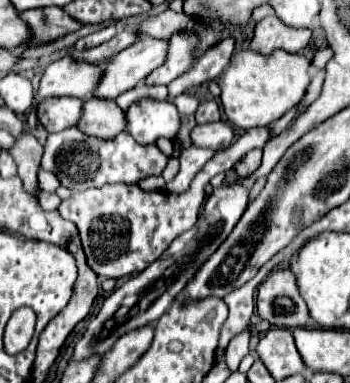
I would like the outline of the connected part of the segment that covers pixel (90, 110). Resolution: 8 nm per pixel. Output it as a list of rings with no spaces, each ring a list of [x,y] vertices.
[[[88,99],[78,129],[98,139],[112,139],[126,131],[126,113],[110,99]]]

